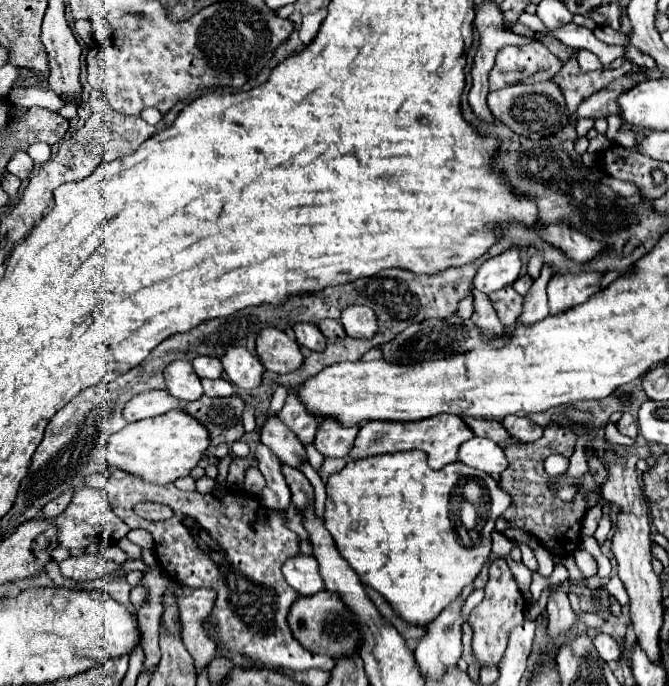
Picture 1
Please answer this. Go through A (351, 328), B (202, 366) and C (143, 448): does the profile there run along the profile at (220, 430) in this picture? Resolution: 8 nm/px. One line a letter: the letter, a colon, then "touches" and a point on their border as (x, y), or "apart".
A: apart
B: apart
C: touches (198, 422)

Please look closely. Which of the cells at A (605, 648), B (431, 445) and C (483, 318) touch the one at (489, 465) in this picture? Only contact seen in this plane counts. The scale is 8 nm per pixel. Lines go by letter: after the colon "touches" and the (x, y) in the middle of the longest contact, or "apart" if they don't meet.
A: apart
B: touches (460, 446)
C: apart

